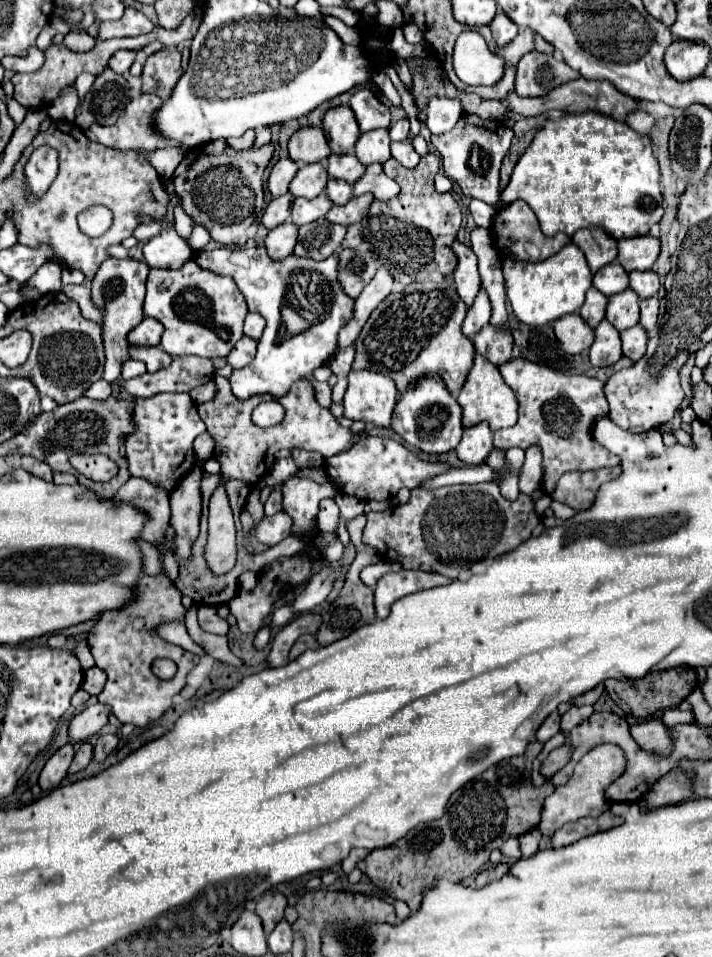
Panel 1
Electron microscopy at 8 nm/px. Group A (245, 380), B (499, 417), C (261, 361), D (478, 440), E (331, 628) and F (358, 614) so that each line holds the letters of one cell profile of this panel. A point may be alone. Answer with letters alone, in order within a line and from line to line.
A C
B
D
E F

